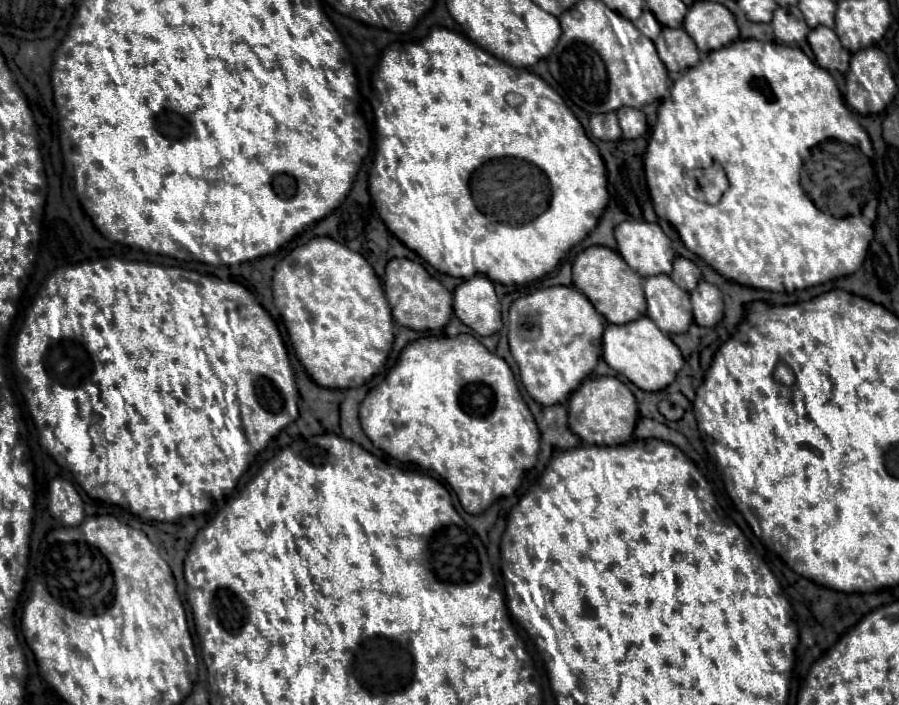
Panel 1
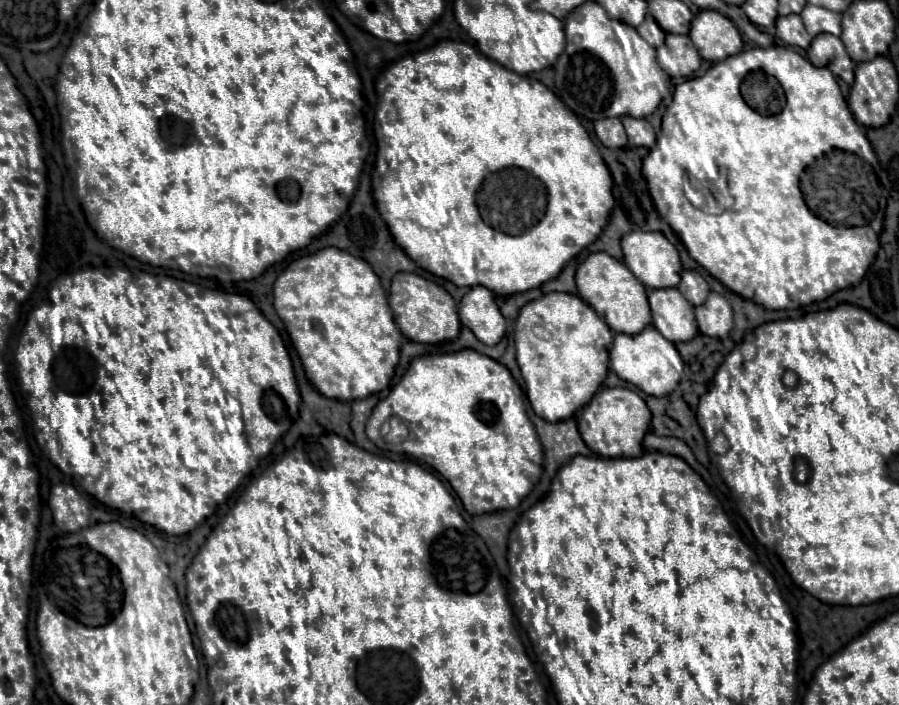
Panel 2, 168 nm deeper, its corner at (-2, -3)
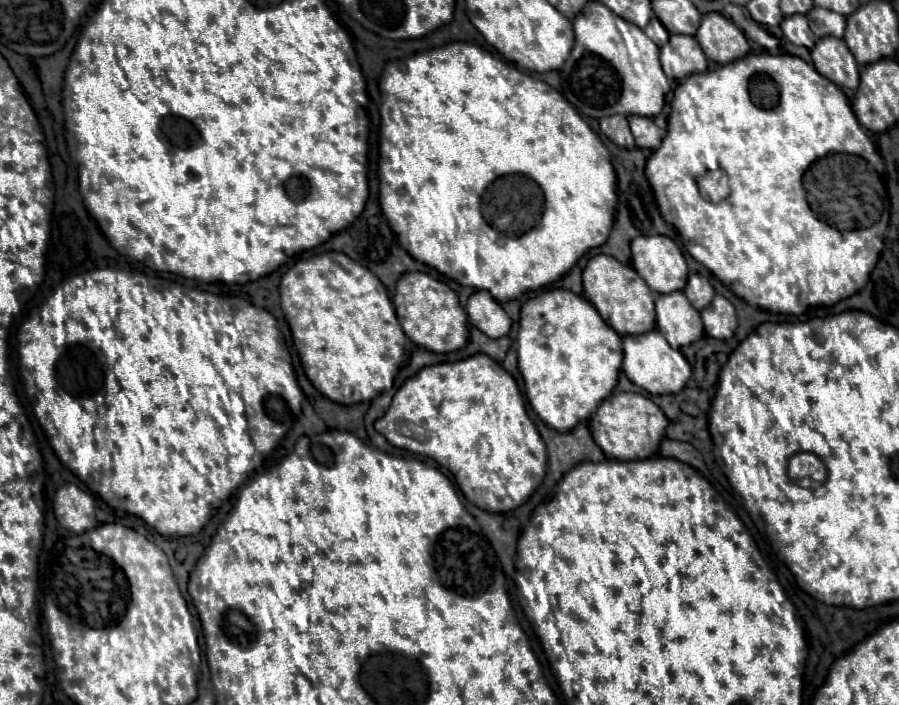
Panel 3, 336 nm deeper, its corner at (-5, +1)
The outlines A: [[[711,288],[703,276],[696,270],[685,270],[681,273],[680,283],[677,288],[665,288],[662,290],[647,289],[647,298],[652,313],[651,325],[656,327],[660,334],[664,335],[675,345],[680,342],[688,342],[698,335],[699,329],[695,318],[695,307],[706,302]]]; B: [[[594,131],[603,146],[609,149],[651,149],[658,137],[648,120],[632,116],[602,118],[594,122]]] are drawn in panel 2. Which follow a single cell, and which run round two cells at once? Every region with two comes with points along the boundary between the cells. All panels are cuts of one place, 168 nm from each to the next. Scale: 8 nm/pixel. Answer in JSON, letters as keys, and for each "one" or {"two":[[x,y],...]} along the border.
{"A":{"two":[[677,288],[685,298],[695,306]]},"B":{"two":[[620,117],[619,120],[624,128],[628,147]]}}

